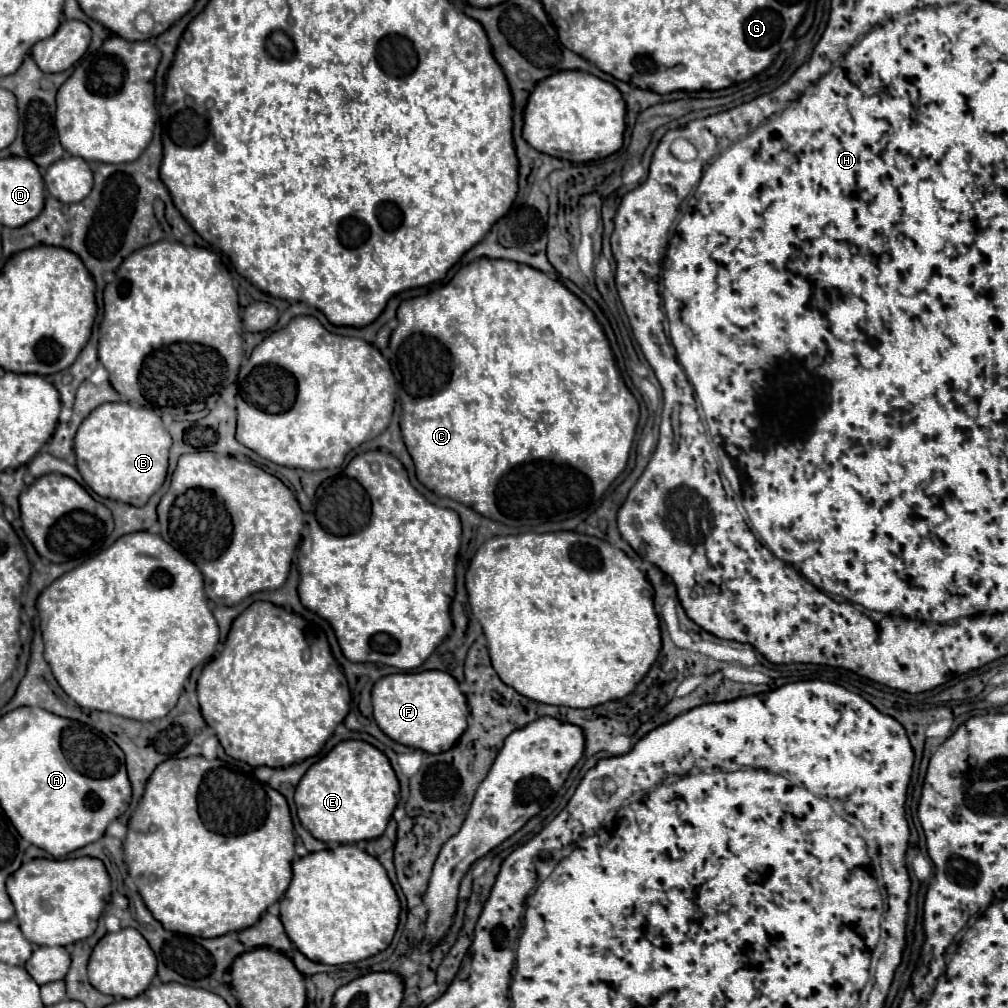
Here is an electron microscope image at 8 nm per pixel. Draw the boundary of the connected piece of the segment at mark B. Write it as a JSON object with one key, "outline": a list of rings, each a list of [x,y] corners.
{"outline":[[[104,403],[84,419],[76,431],[76,467],[86,485],[100,497],[142,507],[154,495],[168,471],[172,437],[152,409],[136,409],[128,403]]]}

